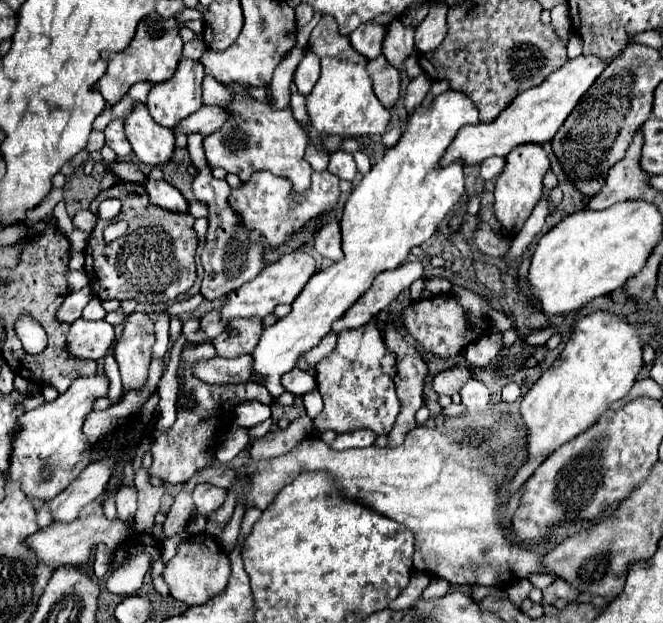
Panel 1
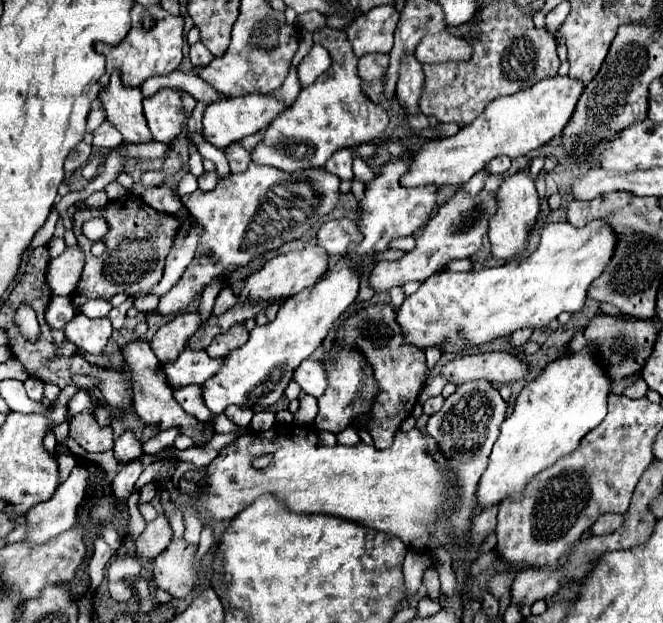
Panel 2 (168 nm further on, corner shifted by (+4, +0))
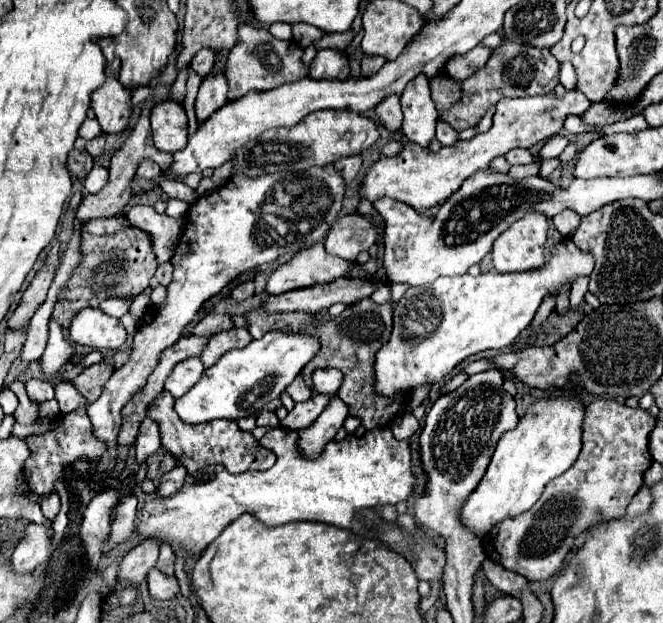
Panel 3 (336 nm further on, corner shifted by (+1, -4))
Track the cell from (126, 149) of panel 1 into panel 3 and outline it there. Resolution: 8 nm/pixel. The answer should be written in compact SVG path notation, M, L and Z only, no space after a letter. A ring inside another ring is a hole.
M97 136L97 138L89 140L87 146L85 146L85 150L87 150L93 158L99 158L99 156L103 154L103 148L105 148L105 136Z

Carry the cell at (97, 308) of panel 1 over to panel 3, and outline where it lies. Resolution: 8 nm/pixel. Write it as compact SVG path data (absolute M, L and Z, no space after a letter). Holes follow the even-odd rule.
M107 300L107 304L101 306L103 312L109 312L109 316L115 316L115 318L121 318L123 314L127 314L129 308L131 308L129 300Z

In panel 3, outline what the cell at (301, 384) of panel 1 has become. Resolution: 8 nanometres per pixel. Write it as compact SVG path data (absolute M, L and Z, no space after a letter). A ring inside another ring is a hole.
M319 368L313 372L313 390L319 394L337 394L343 374L337 368Z

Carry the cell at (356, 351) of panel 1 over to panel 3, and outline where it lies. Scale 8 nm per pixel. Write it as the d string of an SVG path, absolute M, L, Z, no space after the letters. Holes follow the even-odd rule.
M333 396L329 406L321 412L321 416L307 428L297 430L299 434L299 450L307 460L315 460L321 456L327 442L331 442L337 434L337 430L343 426L347 418L347 406L339 400L339 396Z

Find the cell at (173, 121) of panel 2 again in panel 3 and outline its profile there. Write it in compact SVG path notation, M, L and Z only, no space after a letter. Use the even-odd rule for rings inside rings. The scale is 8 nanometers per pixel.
M165 100L151 110L153 144L161 152L179 152L187 146L187 114L181 104Z

